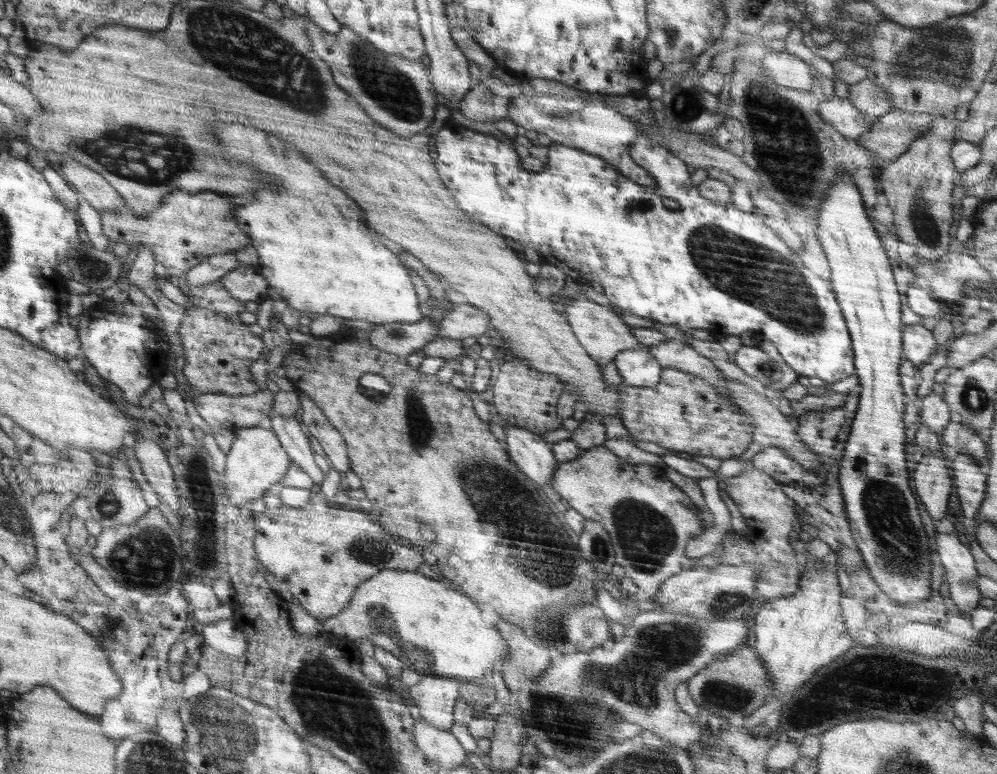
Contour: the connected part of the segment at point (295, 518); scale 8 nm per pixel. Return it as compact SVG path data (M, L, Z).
M312 491L311 497L302 508L283 505L253 516L252 521L257 530L254 539L257 559L276 579L288 584L295 603L314 618L323 621L344 612L358 586L383 570L416 571L420 564L424 564L420 554L416 554L412 548L406 548L406 543L400 546L396 540L392 542L384 528L378 522L372 522L362 511L328 506L326 496L315 491Z

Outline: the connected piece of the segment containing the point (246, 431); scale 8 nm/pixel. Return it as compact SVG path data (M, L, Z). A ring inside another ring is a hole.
M266 423L256 427L238 429L231 449L226 453L225 474L222 475L226 485L228 501L241 508L253 500L262 499L268 490L278 488L278 483L293 465L288 451L281 445L272 428Z

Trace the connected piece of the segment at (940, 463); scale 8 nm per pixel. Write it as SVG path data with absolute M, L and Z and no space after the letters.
M941 450L928 451L918 456L914 470L914 488L924 508L937 524L946 514L953 478L949 463Z

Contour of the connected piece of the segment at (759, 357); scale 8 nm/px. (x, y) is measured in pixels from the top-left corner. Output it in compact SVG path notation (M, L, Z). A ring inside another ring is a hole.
M757 344L742 347L735 353L734 362L746 374L759 379L766 386L778 384L782 371L778 364Z

